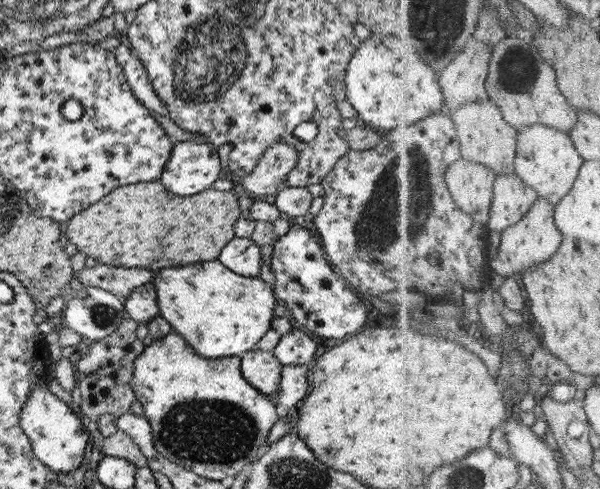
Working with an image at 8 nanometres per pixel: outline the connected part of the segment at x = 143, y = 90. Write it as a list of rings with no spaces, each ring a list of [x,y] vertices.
[[[121,43],[112,50],[112,53],[117,64],[122,68],[131,92],[139,99],[139,102],[142,102],[143,106],[146,106],[151,112],[167,118],[168,110],[152,91],[152,86],[146,77],[146,70],[139,59],[135,58],[129,48]]]

